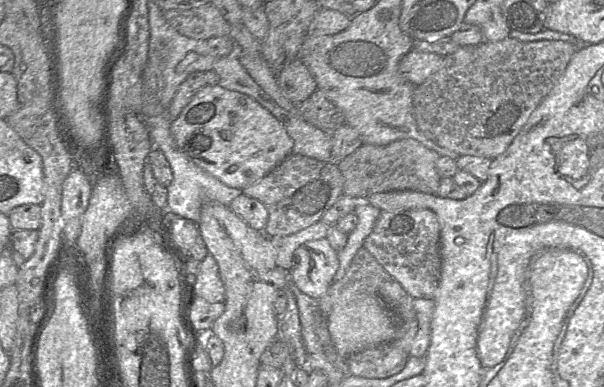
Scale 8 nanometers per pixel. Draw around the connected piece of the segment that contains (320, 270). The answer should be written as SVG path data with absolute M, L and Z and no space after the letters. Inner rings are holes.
M322 238L308 241L295 250L288 273L301 292L319 299L333 283L338 265L338 253L327 238Z

